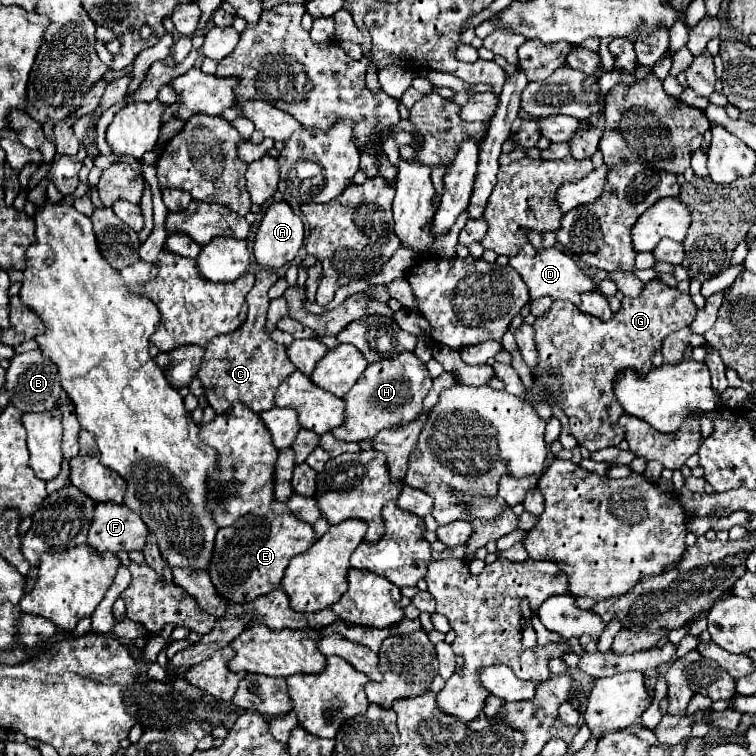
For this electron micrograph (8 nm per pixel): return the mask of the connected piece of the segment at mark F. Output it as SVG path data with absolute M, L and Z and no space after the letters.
M99 503L95 521L91 523L87 543L97 551L143 551L149 529L139 513L129 511L123 504Z

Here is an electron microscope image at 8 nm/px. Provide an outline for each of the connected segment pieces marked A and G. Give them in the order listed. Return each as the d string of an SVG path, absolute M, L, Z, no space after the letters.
M285 201L267 207L255 235L253 253L265 269L277 269L293 261L303 245L303 221Z
M657 279L645 283L639 297L625 297L621 309L613 313L613 319L607 323L599 321L597 329L591 315L581 313L573 305L565 307L565 303L555 303L533 323L539 349L539 377L535 379L533 391L541 399L545 399L541 389L553 393L553 401L569 417L569 433L579 445L585 445L589 451L617 447L625 439L625 433L623 427L617 425L623 409L619 409L615 395L611 393L615 373L627 367L647 373L647 369L653 367L651 355L661 347L663 337L689 325L697 315L697 307L691 295L671 289Z

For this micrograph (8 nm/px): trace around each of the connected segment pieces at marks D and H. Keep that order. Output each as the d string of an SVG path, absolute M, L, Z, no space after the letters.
M527 243L527 245L523 245L523 249L519 249L517 255L509 257L509 265L527 283L527 287L531 291L531 299L539 299L539 297L547 295L551 299L563 299L563 301L571 301L571 303L579 305L581 293L595 291L595 283L573 263L573 259L569 255L565 255L563 251L559 251L555 247L537 251L537 249L533 249L531 243Z
M403 351L397 359L371 363L369 369L345 395L345 423L335 427L331 433L341 441L365 441L373 439L381 429L413 421L423 409L423 399L431 389L431 381L433 379L429 377L427 367L411 351Z

